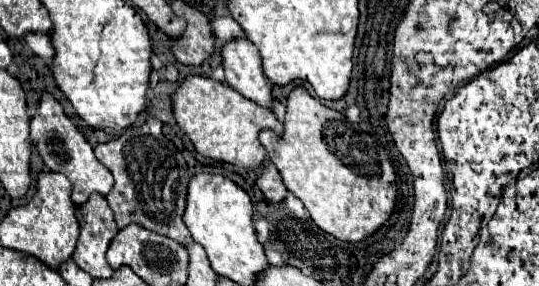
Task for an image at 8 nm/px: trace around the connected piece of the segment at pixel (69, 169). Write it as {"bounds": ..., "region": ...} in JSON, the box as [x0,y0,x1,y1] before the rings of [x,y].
{"bounds":[29,91,113,205],"region":[[[47,91],[41,93],[39,105],[37,105],[37,115],[31,117],[29,127],[31,127],[29,137],[35,145],[35,149],[39,151],[43,163],[51,171],[63,173],[71,181],[71,185],[73,185],[71,201],[75,205],[85,203],[93,191],[97,191],[101,195],[107,195],[111,191],[111,187],[113,187],[111,171],[107,167],[103,167],[103,163],[93,155],[93,147],[87,143],[87,139],[81,135],[81,131],[73,125],[73,121],[65,115],[61,103],[51,93],[47,93]]]}

